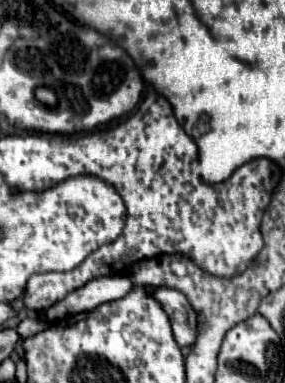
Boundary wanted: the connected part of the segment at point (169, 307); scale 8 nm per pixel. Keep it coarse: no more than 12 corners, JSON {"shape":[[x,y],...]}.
{"shape":[[176,289],[152,293],[180,347],[196,341],[196,313]]}

